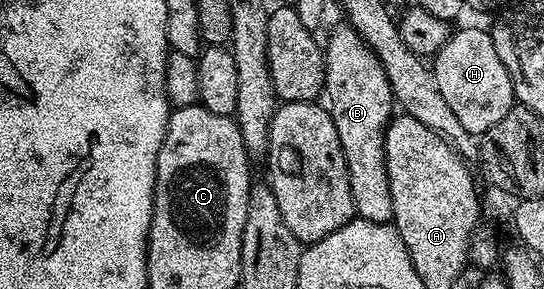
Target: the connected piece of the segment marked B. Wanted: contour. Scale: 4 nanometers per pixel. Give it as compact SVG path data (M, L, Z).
M352 26L337 28L329 36L329 45L324 45L325 91L329 116L335 122L335 134L339 134L339 146L343 146L343 158L347 162L347 178L351 182L353 211L360 219L387 224L393 218L391 182L387 178L387 158L385 157L385 132L395 115L395 101L391 82L376 52L365 43L360 31Z

